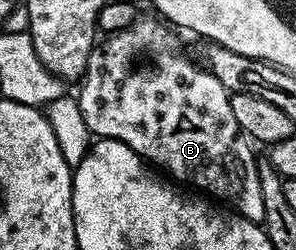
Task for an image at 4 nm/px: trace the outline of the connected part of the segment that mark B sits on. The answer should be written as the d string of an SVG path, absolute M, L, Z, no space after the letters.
M137 16L125 30L109 33L105 42L104 39L97 41L88 54L84 77L79 83L78 101L82 116L86 116L89 135L97 139L113 138L126 144L145 162L159 168L177 183L187 184L211 196L246 220L263 223L258 158L252 155L254 146L248 135L241 130L238 120L234 120L230 91L212 75L211 70L187 62L176 51L173 27L159 17L151 17Z

